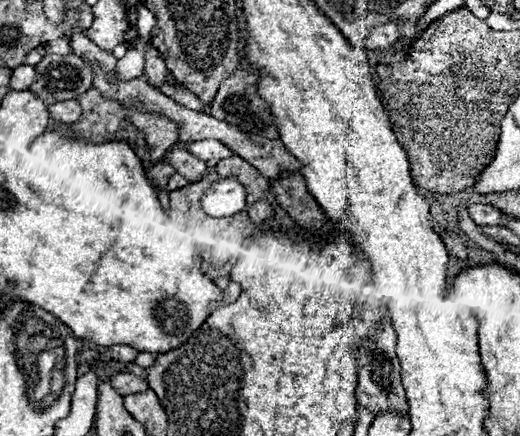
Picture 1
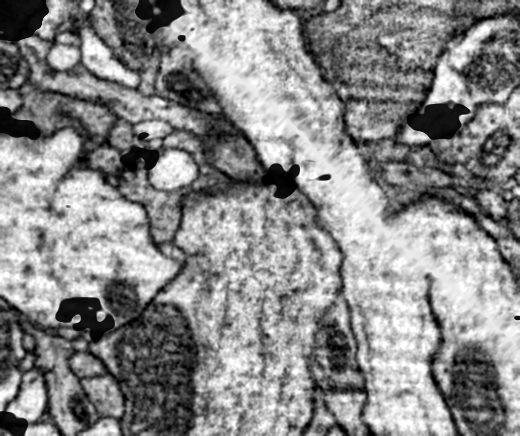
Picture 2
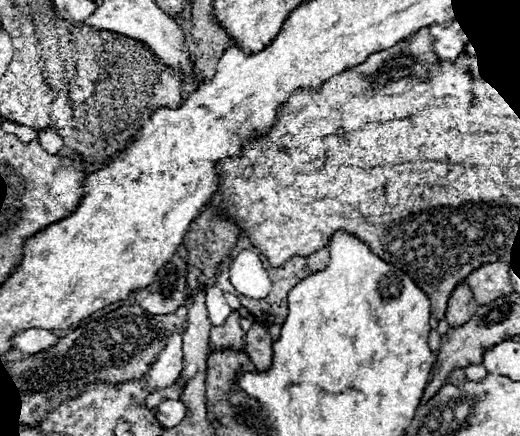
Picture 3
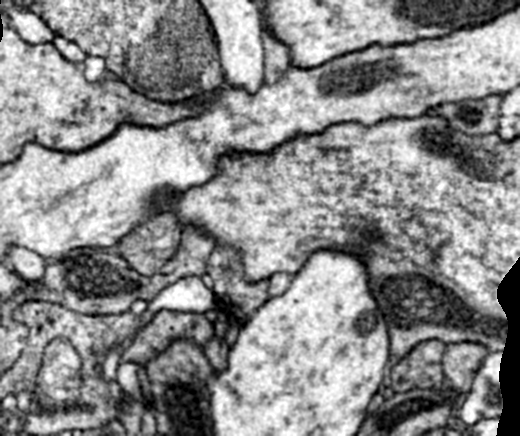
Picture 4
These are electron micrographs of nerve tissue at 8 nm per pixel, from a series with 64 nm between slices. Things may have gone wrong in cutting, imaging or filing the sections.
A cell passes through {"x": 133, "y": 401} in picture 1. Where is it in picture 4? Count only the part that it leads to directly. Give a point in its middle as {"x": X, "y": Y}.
{"x": 462, "y": 359}

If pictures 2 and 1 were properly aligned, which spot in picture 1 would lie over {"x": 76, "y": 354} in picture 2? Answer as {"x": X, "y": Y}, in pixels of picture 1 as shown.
{"x": 125, "y": 374}

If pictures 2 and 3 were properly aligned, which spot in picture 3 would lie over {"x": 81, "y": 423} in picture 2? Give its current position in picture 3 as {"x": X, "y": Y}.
{"x": 518, "y": 301}

